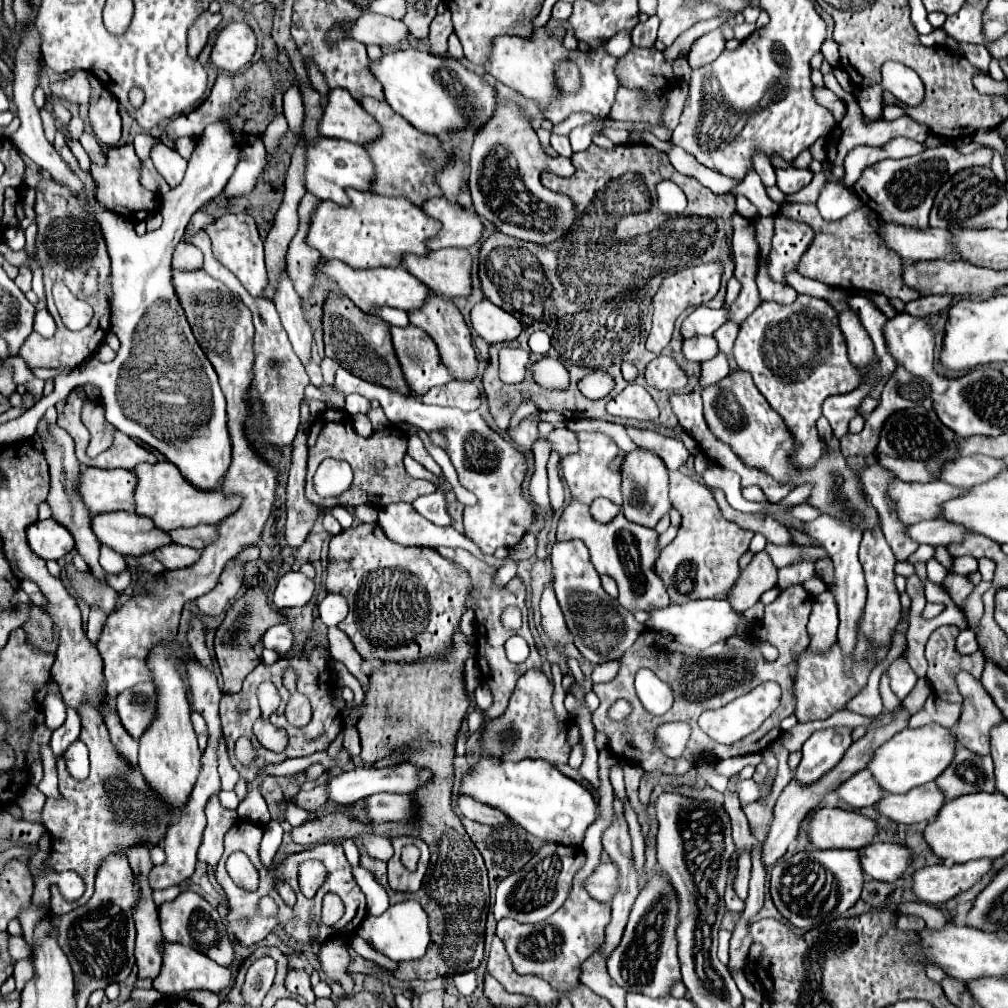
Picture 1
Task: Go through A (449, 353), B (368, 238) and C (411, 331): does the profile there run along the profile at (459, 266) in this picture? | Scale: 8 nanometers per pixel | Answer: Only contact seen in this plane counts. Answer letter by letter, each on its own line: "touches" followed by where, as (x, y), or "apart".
A: touches (440, 295)
B: touches (411, 253)
C: apart

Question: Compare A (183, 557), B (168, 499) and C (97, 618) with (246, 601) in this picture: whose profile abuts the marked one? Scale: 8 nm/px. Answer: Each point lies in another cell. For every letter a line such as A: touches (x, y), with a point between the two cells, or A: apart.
A: apart
B: apart
C: apart

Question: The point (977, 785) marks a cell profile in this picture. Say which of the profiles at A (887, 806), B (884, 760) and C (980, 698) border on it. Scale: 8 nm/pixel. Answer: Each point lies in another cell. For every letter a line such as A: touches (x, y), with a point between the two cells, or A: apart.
A: touches (940, 790)
B: touches (949, 764)
C: touches (972, 751)

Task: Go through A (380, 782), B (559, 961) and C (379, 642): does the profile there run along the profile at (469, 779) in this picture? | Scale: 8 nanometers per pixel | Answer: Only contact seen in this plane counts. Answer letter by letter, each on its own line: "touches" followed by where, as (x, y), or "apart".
A: apart
B: touches (586, 829)
C: apart

